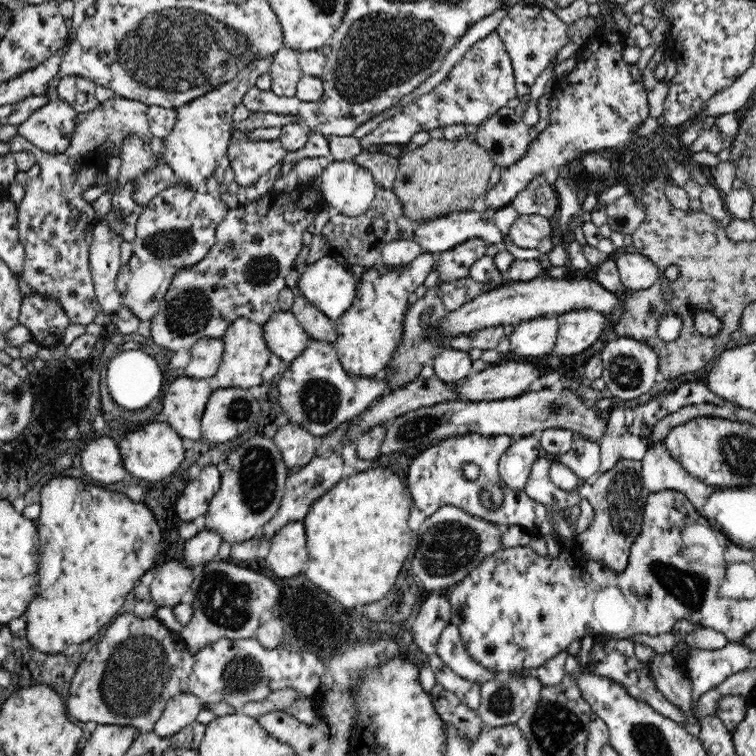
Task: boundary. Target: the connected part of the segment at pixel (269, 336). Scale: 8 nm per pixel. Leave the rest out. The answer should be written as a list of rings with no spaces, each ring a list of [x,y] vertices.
[[[291,311],[272,314],[263,324],[263,333],[271,354],[276,354],[284,364],[298,358],[313,340]]]

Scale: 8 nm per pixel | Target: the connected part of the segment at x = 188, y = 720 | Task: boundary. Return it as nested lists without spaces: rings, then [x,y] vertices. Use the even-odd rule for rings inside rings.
[[[192,693],[175,694],[167,702],[164,713],[155,722],[153,730],[162,738],[172,736],[196,721],[203,707],[205,707],[204,703]]]

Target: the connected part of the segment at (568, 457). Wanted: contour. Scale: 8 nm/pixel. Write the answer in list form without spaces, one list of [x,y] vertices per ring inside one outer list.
[[[574,434],[570,450],[557,459],[556,463],[568,467],[582,482],[598,475],[602,465],[599,444],[584,440],[578,434]]]

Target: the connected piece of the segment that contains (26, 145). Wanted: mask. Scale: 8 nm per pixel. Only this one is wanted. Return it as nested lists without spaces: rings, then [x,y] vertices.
[[[115,93],[103,103],[98,103],[93,111],[78,113],[76,130],[72,133],[68,148],[62,154],[49,156],[47,153],[39,152],[35,144],[18,134],[8,142],[10,152],[30,152],[37,158],[37,164],[40,167],[40,178],[36,178],[36,182],[28,182],[28,194],[24,193],[22,202],[17,205],[17,228],[25,248],[25,259],[20,275],[35,292],[57,300],[64,308],[71,324],[86,326],[94,322],[96,314],[101,312],[89,269],[89,250],[93,240],[93,229],[99,221],[94,216],[94,208],[80,197],[80,192],[86,190],[88,186],[106,183],[106,161],[104,160],[106,148],[115,146],[120,151],[122,140],[128,134],[135,134],[147,143],[152,140],[153,134],[147,117],[148,107],[143,102],[128,100]]]

